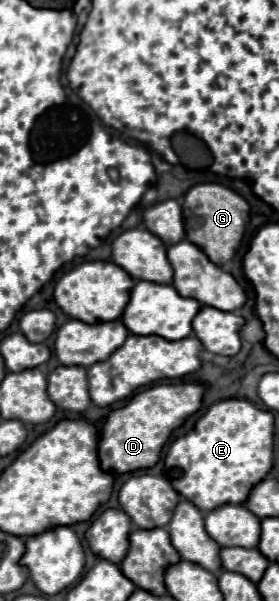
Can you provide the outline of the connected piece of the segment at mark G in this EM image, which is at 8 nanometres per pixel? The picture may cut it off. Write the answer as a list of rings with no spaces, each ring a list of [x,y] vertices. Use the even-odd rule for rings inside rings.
[[[208,182],[192,186],[184,196],[182,208],[186,222],[186,238],[198,248],[202,248],[214,264],[222,266],[224,262],[228,262],[242,242],[246,222],[250,218],[250,204],[232,188]]]

